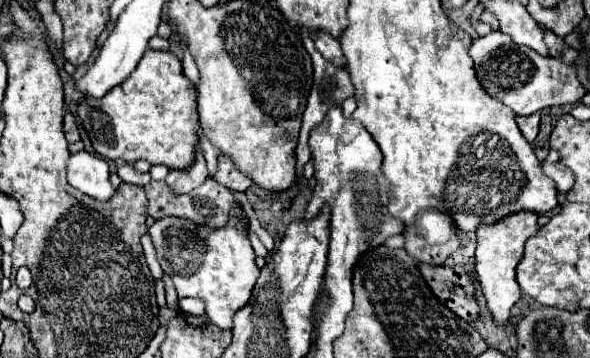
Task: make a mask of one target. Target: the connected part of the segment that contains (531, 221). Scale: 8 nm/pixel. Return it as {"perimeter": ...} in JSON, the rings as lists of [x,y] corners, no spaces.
{"perimeter":[[[518,211],[514,215],[506,215],[494,225],[480,225],[476,235],[478,235],[478,247],[476,247],[476,275],[480,289],[488,301],[488,307],[494,315],[494,321],[502,325],[504,329],[508,327],[510,319],[510,309],[518,299],[522,297],[522,291],[516,281],[516,265],[520,263],[524,255],[524,245],[526,241],[538,233],[538,215],[534,211]]]}

